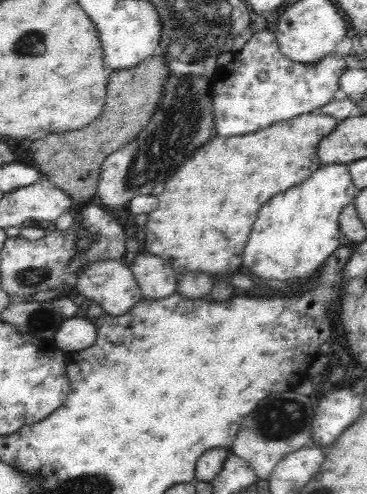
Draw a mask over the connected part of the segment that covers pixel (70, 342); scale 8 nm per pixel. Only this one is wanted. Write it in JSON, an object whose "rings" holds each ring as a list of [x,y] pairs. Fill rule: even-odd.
{"rings":[[[88,319],[65,320],[55,333],[55,344],[67,353],[90,347],[97,338],[97,329]]]}

